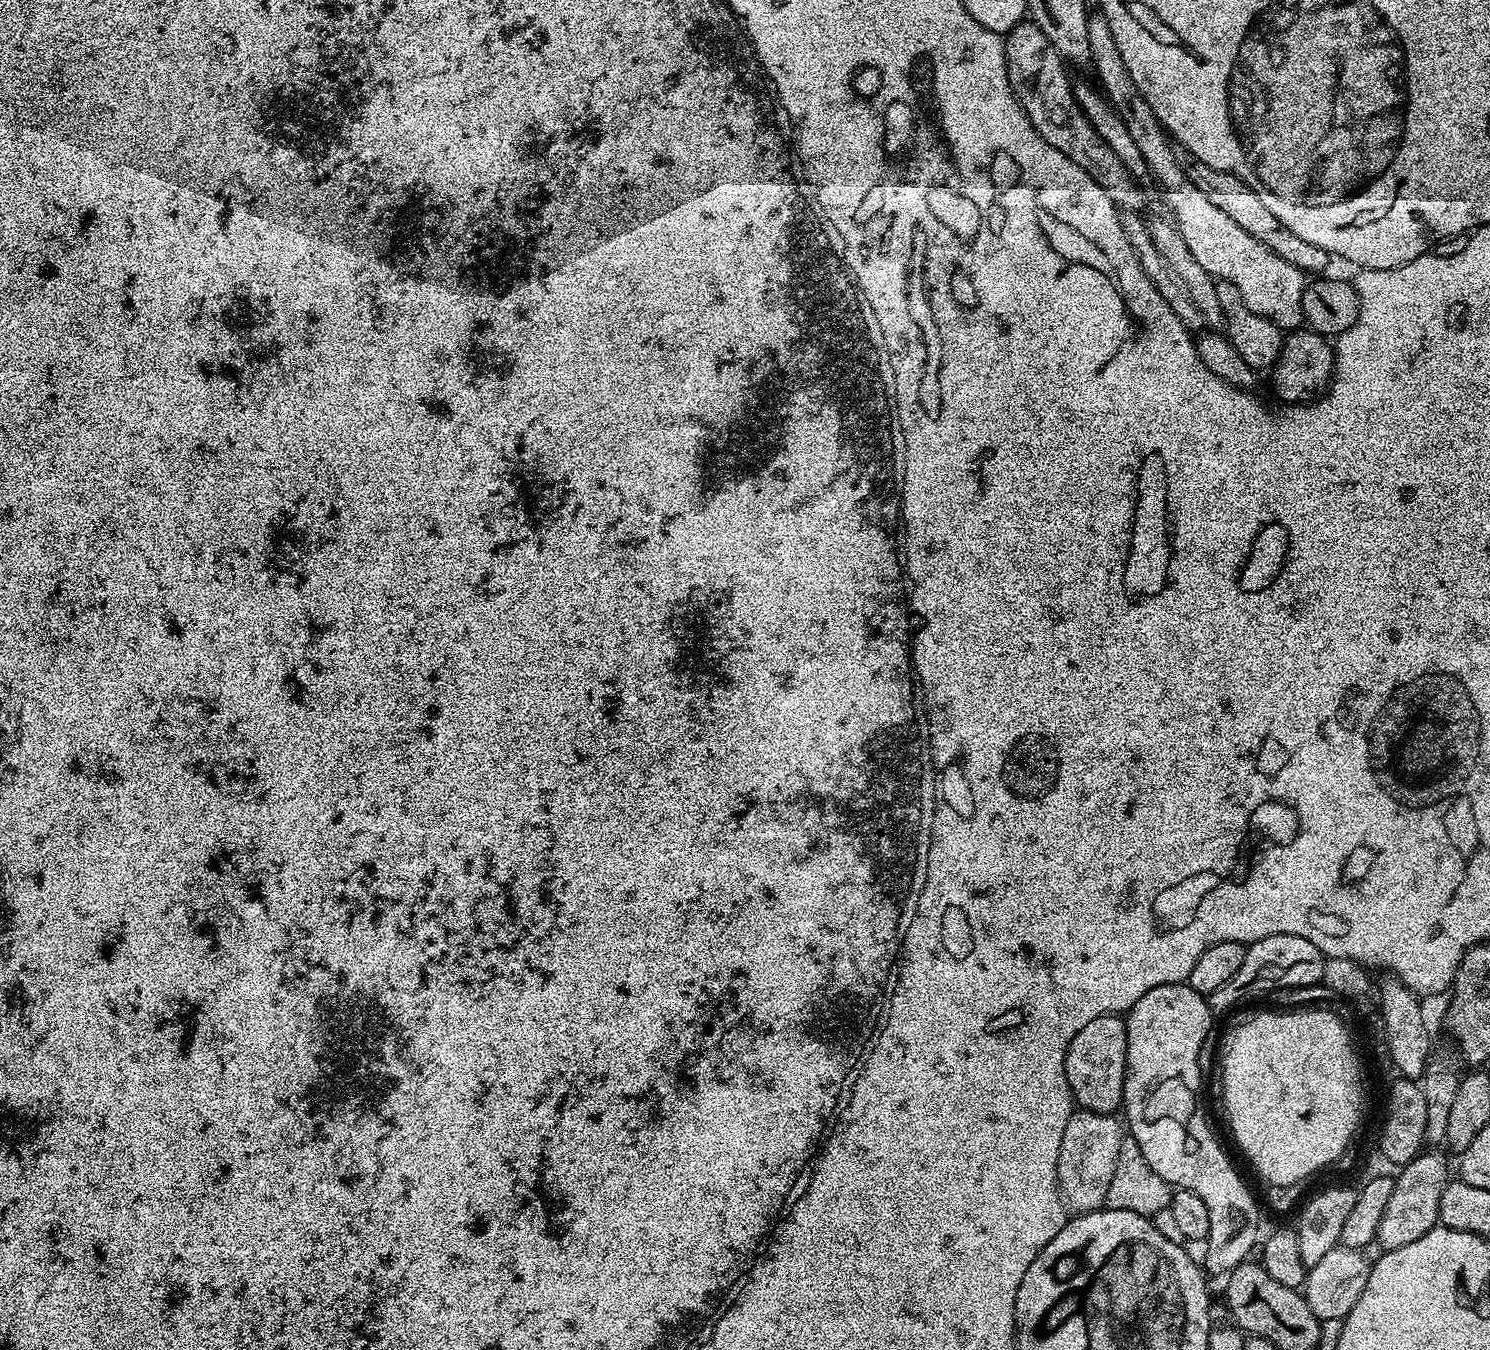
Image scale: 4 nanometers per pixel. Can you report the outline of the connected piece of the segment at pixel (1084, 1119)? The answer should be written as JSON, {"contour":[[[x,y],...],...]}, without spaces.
{"contour":[[[1076,1110],[1066,1122],[1062,1150],[1058,1150],[1056,1173],[1060,1183],[1060,1199],[1069,1213],[1083,1214],[1105,1207],[1110,1181],[1114,1179],[1114,1166],[1118,1162],[1118,1150],[1126,1135],[1121,1121],[1116,1119],[1112,1114]]]}

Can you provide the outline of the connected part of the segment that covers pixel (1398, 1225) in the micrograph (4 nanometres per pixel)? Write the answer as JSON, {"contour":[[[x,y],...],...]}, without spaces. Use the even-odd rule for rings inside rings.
{"contour":[[[1421,1151],[1419,1156],[1415,1156],[1409,1164],[1403,1165],[1397,1171],[1400,1173],[1395,1173],[1394,1190],[1390,1194],[1390,1202],[1386,1202],[1382,1222],[1378,1222],[1375,1238],[1386,1250],[1398,1250],[1398,1246],[1410,1246],[1410,1242],[1418,1242],[1422,1234],[1437,1227],[1438,1202],[1442,1202],[1442,1190],[1446,1190],[1450,1179],[1447,1160],[1449,1157],[1441,1152]]]}

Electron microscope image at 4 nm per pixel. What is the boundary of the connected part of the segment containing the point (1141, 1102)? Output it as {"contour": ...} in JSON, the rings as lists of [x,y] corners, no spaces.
{"contour":[[[1187,982],[1154,986],[1154,990],[1142,994],[1142,998],[1134,1002],[1134,1006],[1126,1013],[1126,1074],[1122,1116],[1126,1121],[1127,1131],[1134,1142],[1138,1142],[1154,1174],[1161,1176],[1173,1189],[1185,1188],[1198,1194],[1198,1198],[1206,1202],[1206,1210],[1210,1210],[1210,1234],[1206,1241],[1208,1253],[1202,1259],[1202,1264],[1209,1273],[1227,1274],[1239,1264],[1245,1263],[1251,1257],[1248,1255],[1251,1254],[1252,1247],[1253,1252],[1257,1247],[1256,1231],[1260,1228],[1260,1208],[1256,1205],[1251,1190],[1244,1185],[1243,1178],[1236,1173],[1231,1158],[1216,1141],[1216,1136],[1208,1125],[1208,1116],[1204,1113],[1204,1104],[1200,1101],[1200,1051],[1204,1044],[1209,1043],[1208,1031],[1212,1028],[1212,1019],[1214,1013],[1205,996],[1192,989]]]}

